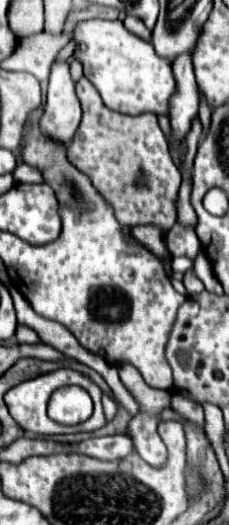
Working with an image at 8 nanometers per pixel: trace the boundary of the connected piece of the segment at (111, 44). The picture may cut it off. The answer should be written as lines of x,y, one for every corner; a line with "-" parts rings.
105,19
77,23
73,41
73,57
83,65
83,75
95,85
109,109
125,115
141,115
147,111
167,115
169,97
175,93
175,77
171,63
159,57
151,43
129,33
121,21

